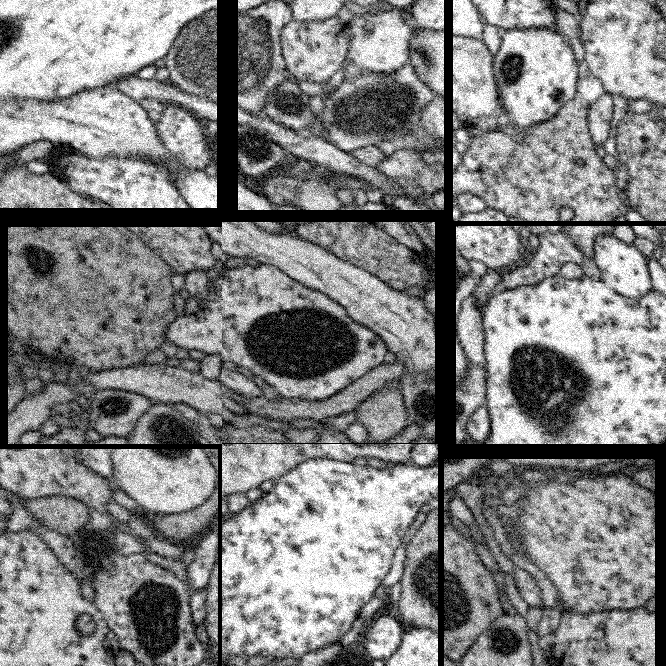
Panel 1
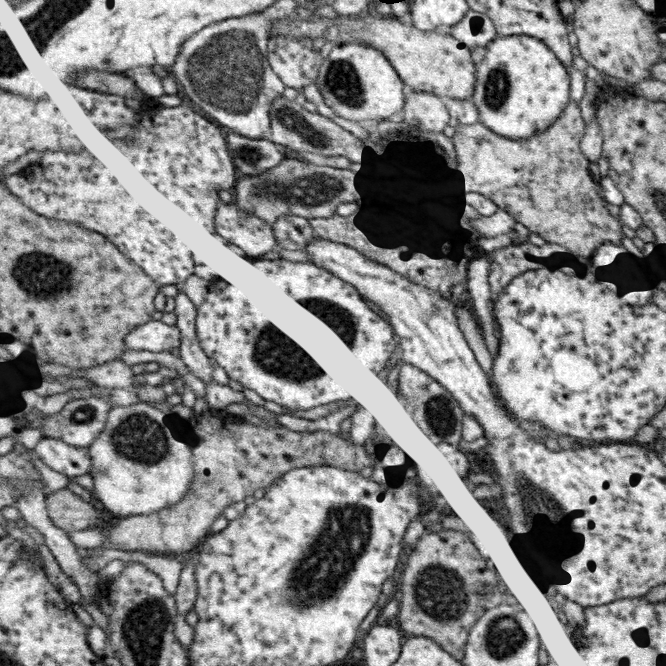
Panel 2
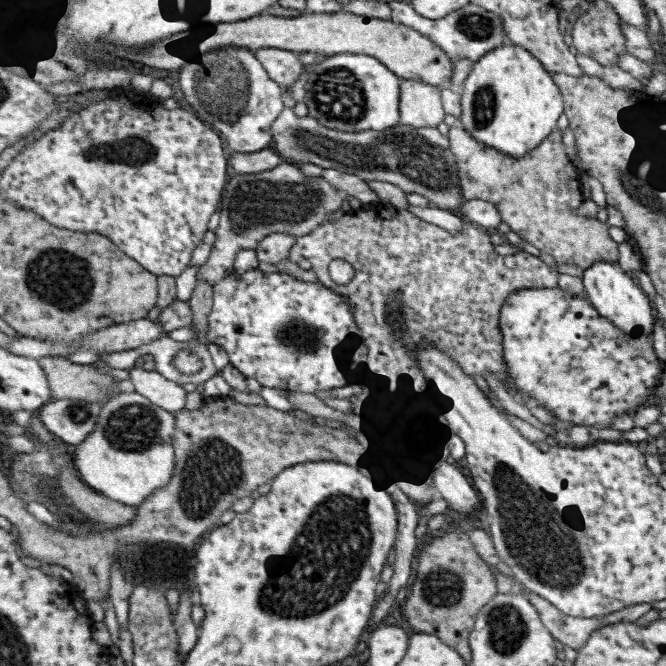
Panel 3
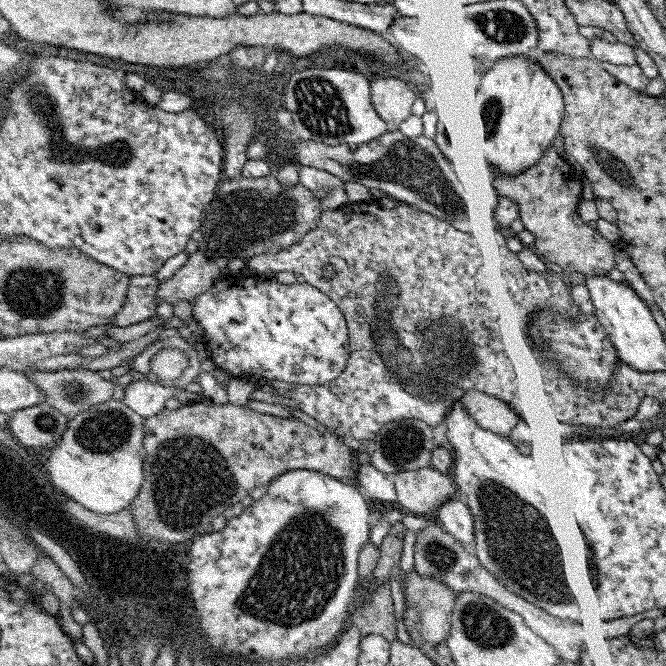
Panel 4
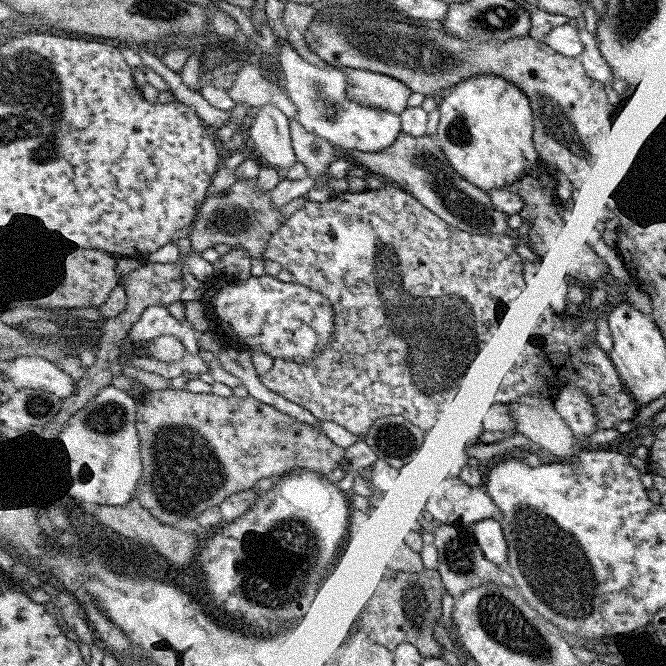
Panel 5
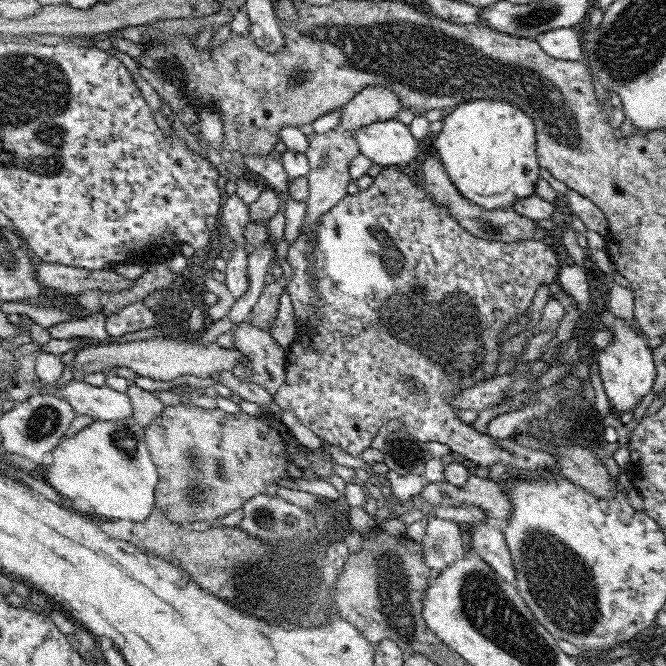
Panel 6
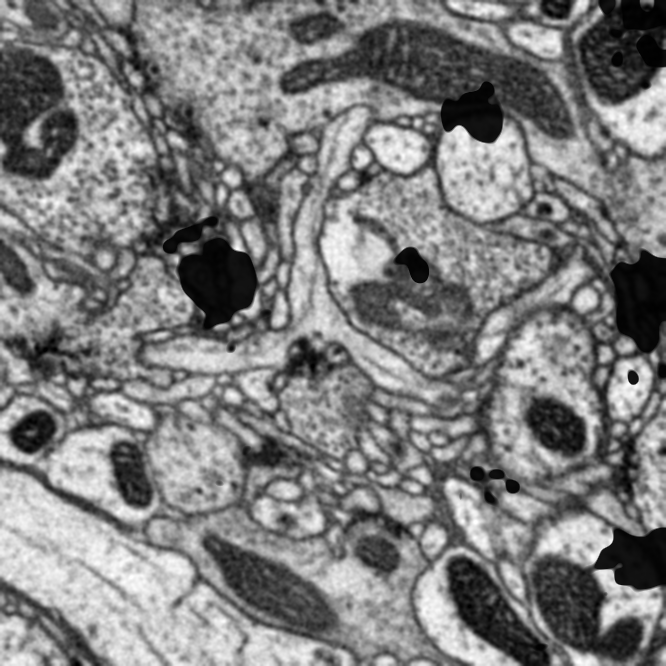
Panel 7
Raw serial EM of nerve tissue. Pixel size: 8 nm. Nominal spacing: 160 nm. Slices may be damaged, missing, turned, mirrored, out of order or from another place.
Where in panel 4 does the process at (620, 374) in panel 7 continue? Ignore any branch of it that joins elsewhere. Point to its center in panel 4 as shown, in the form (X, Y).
(638, 341)

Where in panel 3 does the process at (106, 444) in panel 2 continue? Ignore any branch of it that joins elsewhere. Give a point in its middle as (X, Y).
(130, 456)

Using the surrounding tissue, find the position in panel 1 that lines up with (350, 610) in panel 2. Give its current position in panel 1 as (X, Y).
(349, 605)

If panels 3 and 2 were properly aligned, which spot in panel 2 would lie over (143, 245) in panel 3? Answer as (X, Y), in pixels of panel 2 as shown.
(135, 252)

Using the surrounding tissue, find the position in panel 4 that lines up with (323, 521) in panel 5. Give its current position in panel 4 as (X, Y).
(326, 533)

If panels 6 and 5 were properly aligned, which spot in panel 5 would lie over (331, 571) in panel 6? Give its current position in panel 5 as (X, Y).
(315, 561)

